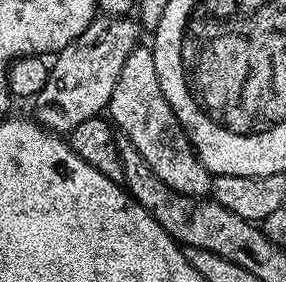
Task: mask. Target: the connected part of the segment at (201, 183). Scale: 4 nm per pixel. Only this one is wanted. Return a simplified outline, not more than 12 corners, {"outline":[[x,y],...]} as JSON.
{"outline":[[151,46],[127,57],[111,122],[180,195],[202,165],[162,93]]}

